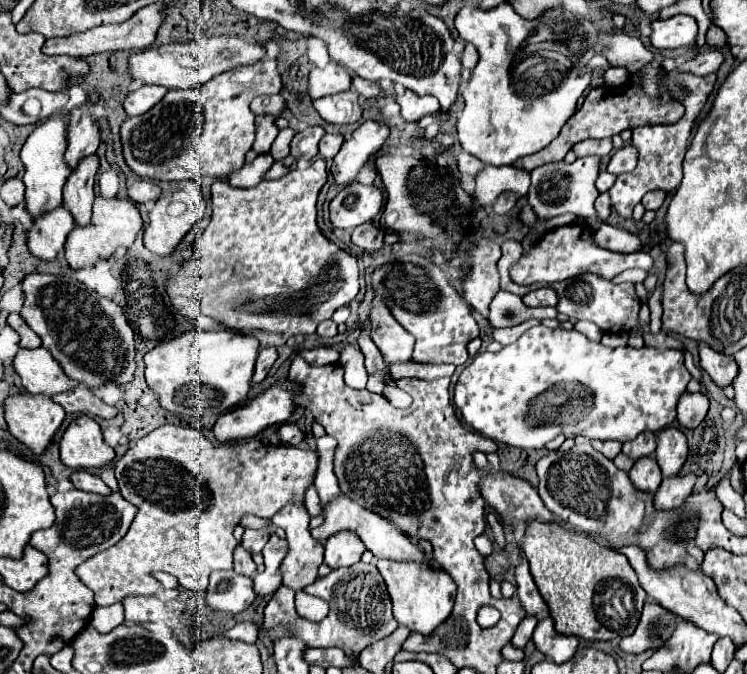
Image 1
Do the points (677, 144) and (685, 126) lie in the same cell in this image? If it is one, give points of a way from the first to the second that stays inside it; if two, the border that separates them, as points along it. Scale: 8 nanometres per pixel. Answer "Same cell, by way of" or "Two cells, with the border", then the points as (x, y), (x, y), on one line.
Same cell, by way of (681, 135)

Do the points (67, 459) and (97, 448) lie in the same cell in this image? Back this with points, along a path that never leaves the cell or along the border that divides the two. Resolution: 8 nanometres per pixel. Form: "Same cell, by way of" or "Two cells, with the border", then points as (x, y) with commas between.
Same cell, by way of (84, 457)

